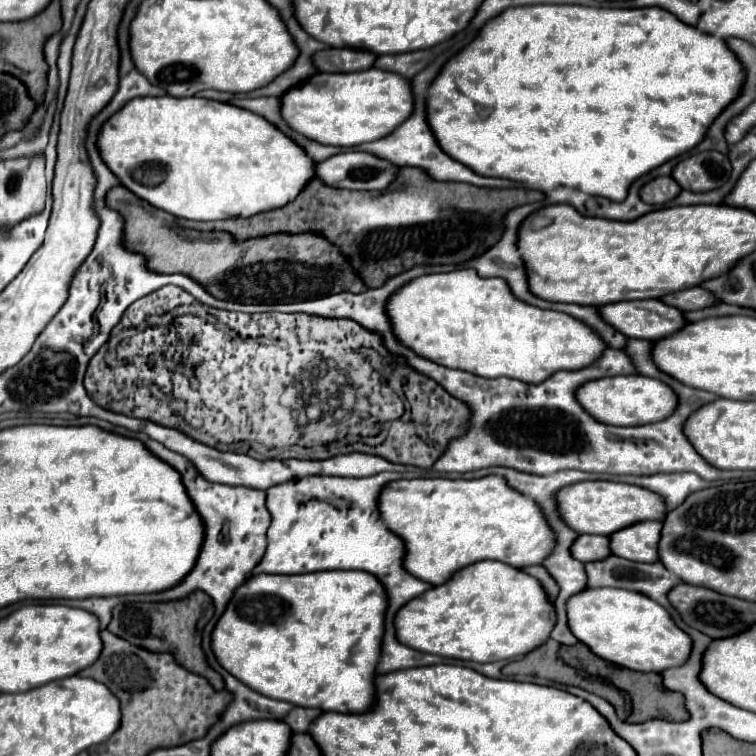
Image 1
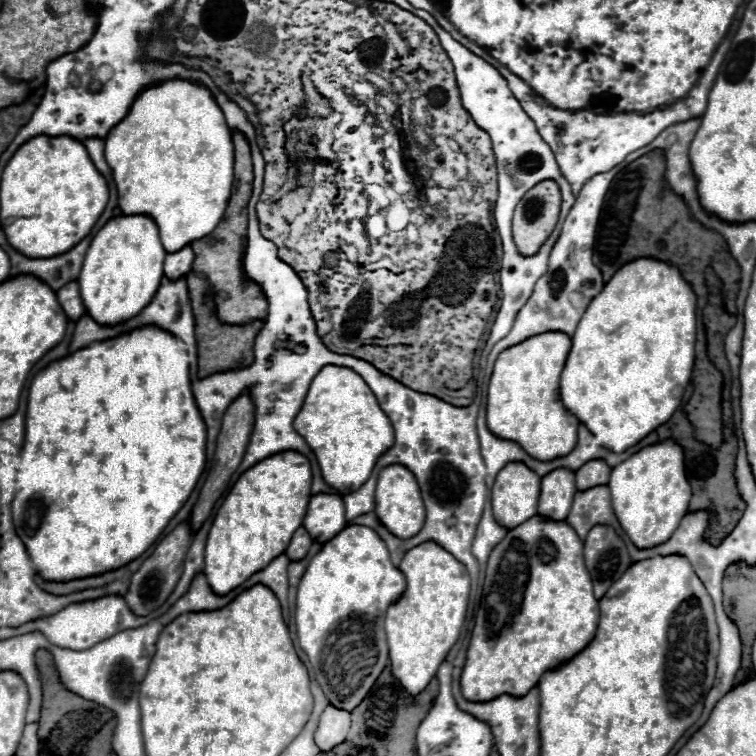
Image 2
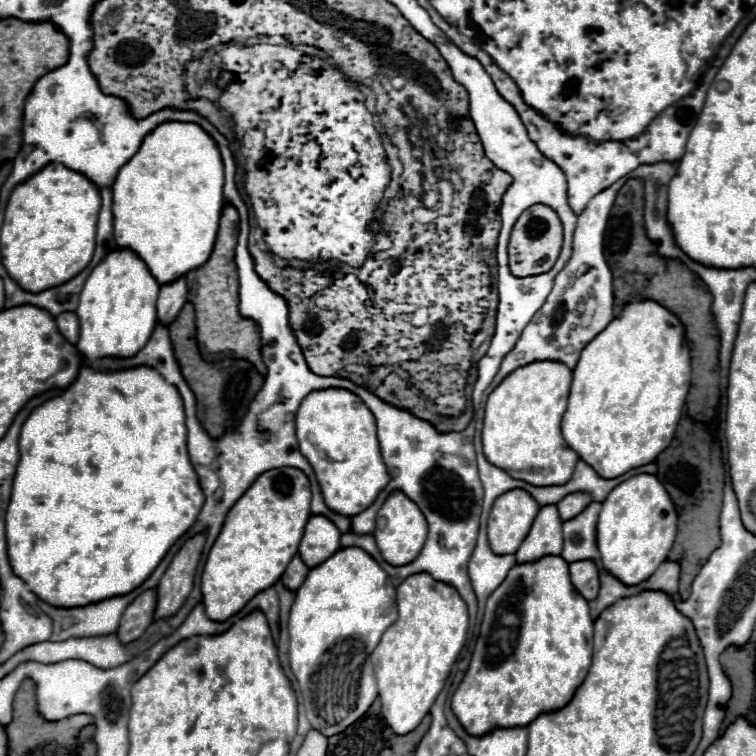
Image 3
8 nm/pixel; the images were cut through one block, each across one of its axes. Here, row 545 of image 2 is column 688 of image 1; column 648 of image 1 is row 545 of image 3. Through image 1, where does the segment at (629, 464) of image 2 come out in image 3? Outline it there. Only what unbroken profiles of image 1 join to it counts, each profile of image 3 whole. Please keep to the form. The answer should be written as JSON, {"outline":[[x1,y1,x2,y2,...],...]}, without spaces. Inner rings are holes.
{"outline":[[636,474,618,484,602,502,598,524,598,548,602,566,624,584,638,584,666,560,678,532,678,512,654,474]]}

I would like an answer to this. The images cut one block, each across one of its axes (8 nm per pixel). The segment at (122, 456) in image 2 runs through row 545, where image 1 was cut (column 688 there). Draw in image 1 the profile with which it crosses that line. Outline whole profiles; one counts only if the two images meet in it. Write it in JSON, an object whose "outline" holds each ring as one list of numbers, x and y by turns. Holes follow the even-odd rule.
{"outline":[[572,4,518,6,508,8,500,16,486,22,480,34,462,52,446,62,428,90,428,124,442,150,450,152,454,160,466,164,480,176,508,178,518,184,533,183,543,187,548,185,550,188,558,185,572,186,586,194,596,194,620,202,628,196,632,182,698,146,716,116,720,116,726,106,730,106,740,96,744,82,746,76,742,72,742,64,734,60,734,52,730,52,726,40,710,36,690,24,678,22,674,14,662,8,592,8]]}

